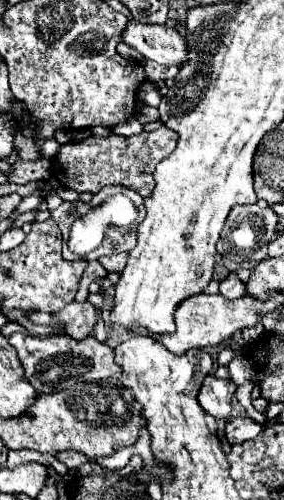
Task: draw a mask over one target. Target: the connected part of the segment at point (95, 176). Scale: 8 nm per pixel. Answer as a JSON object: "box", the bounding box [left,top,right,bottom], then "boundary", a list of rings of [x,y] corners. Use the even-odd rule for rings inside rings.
{"box":[51,125,179,199],"boundary":[[[161,125],[155,131],[139,133],[131,137],[115,135],[109,137],[87,137],[83,141],[73,141],[59,147],[59,153],[53,157],[51,175],[57,179],[61,187],[73,189],[77,193],[89,191],[97,193],[107,185],[123,185],[133,191],[137,191],[143,199],[153,193],[155,179],[153,171],[159,161],[163,161],[169,153],[173,153],[173,147],[177,145],[179,135],[175,131],[169,131],[169,127]]]}

